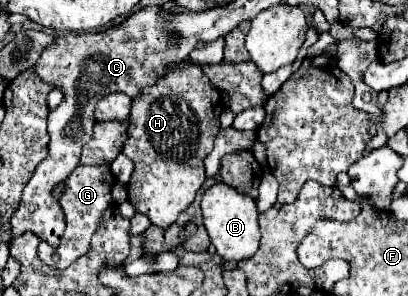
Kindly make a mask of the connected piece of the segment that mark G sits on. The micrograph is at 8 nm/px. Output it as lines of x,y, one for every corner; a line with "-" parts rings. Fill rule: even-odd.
77,166
75,168
75,174
67,178
67,190
61,194
61,208
67,218
67,230
57,248
53,248
47,242
40,242
38,255
43,263
51,268
67,268
71,262
75,262
79,256
83,256
89,250
89,238
93,236
93,230
97,228
99,216
111,204
113,184
115,180
111,176
109,166

